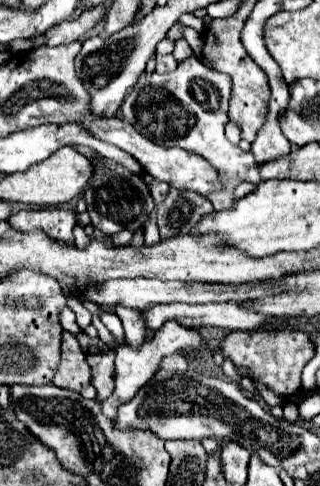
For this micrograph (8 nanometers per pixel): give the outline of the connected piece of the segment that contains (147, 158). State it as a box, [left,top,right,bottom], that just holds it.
[94,118,222,194]

